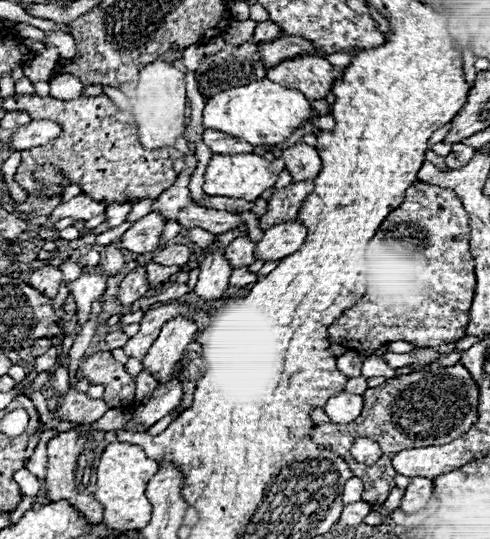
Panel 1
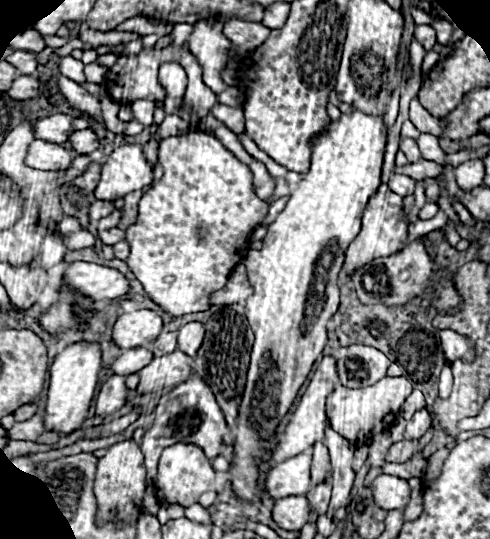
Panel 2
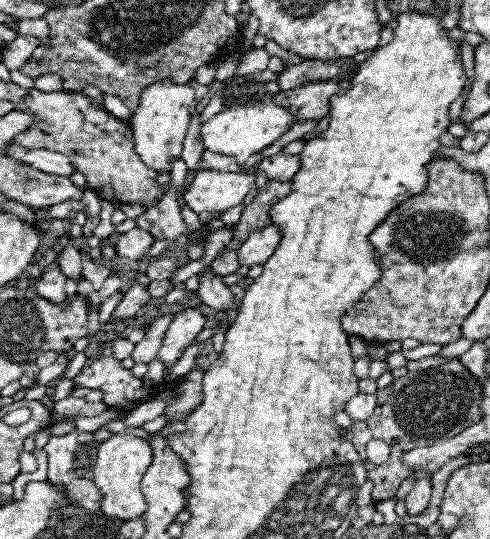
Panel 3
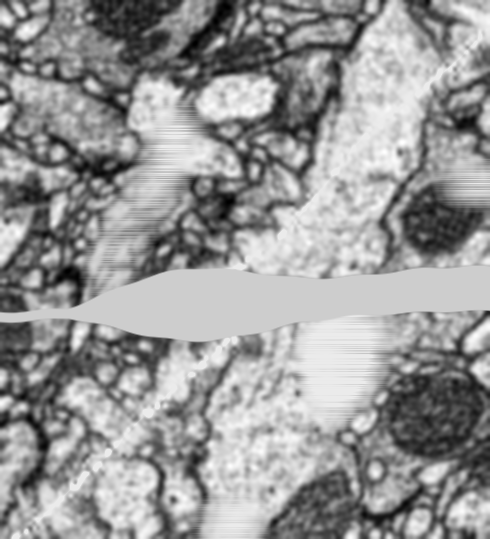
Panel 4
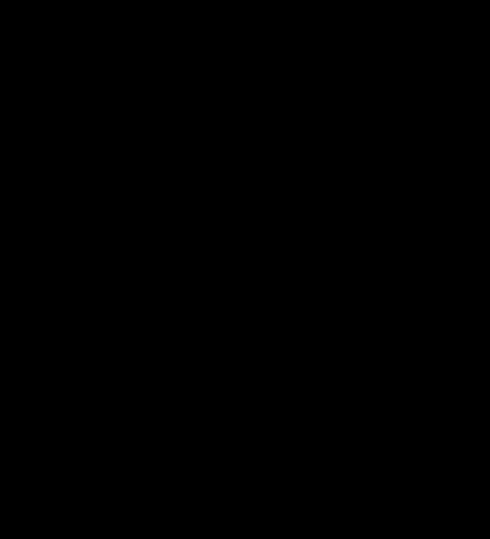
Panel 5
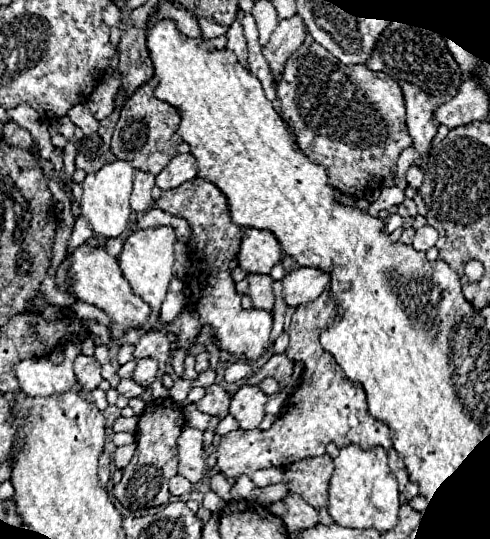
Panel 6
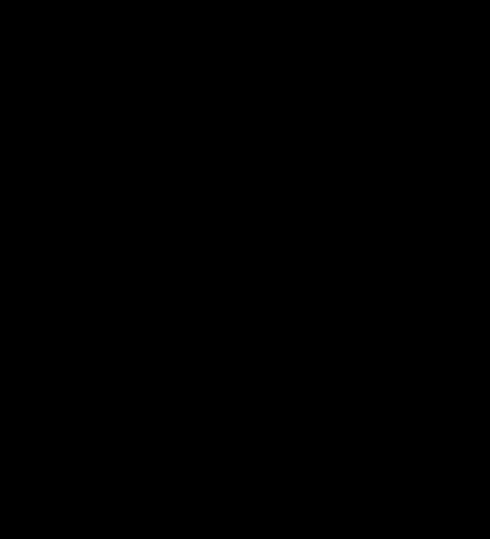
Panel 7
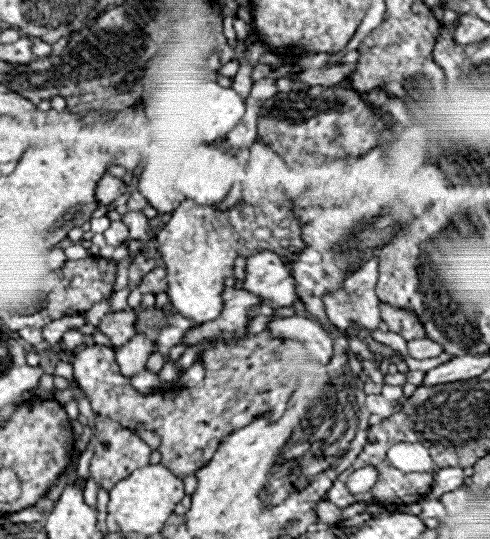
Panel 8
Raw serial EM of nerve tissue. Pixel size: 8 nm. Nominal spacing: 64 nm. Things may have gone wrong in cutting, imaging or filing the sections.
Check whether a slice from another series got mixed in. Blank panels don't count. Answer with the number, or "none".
2

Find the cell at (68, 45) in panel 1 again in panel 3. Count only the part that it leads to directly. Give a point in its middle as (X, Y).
(32, 27)

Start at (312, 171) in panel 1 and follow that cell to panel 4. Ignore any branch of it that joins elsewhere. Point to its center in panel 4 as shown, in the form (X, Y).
(292, 154)

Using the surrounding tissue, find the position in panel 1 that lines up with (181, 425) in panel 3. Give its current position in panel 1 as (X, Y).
(181, 429)

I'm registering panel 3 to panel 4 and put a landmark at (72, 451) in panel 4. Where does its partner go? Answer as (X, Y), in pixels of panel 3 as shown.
(84, 420)

